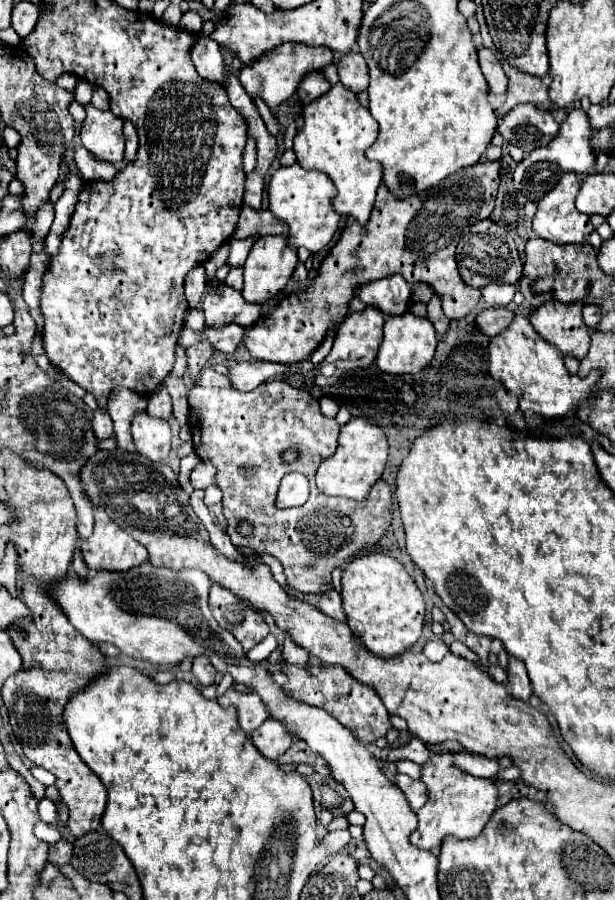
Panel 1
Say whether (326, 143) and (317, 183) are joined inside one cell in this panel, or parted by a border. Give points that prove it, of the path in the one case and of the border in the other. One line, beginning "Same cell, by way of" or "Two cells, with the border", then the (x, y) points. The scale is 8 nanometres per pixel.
Two cells, with the border (297, 163), (304, 170), (320, 171), (328, 175), (337, 192), (332, 198), (333, 209), (342, 216)

